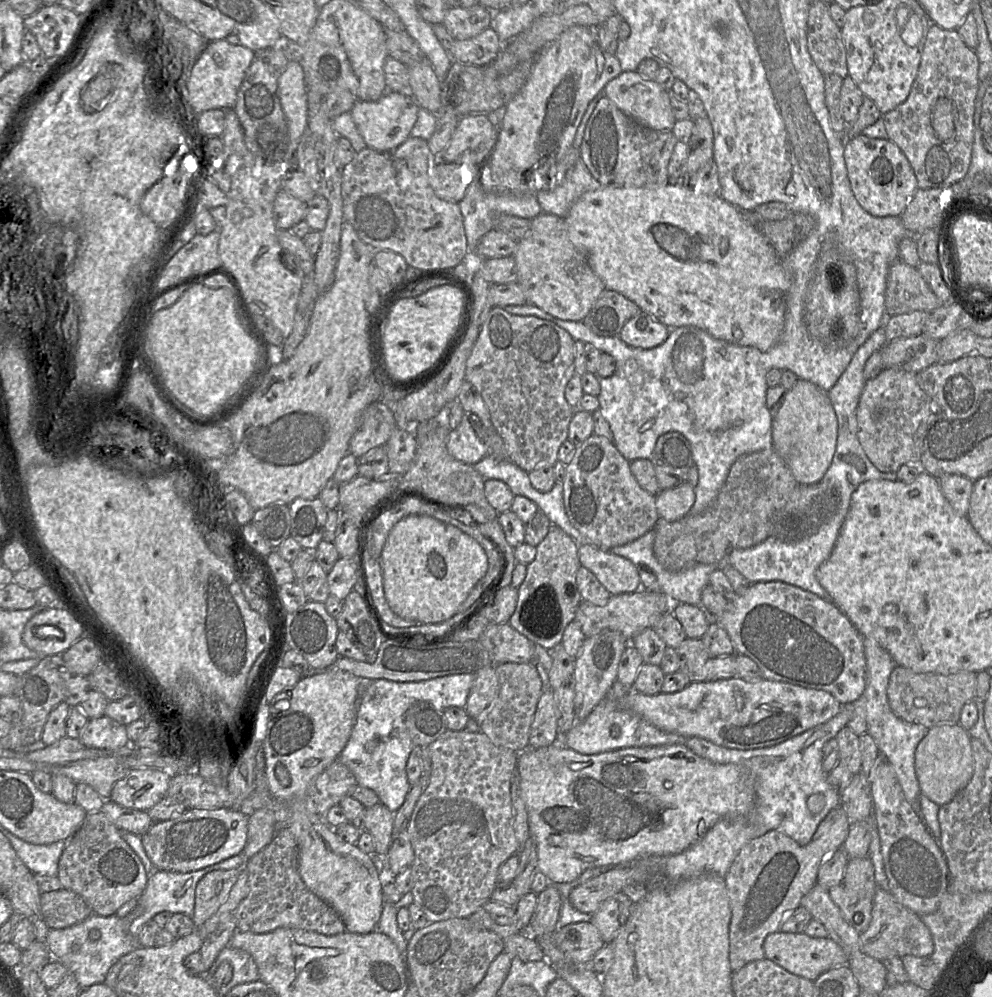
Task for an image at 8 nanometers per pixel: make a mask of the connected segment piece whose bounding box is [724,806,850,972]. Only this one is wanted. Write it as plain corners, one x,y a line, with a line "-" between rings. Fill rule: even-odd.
838,806
820,822
806,845
798,844
775,829
751,840
741,849
724,877
731,908
729,961
733,972
749,962
765,958
765,938
779,931
786,916
801,905
801,899
817,883
820,865
843,846
849,827
846,812

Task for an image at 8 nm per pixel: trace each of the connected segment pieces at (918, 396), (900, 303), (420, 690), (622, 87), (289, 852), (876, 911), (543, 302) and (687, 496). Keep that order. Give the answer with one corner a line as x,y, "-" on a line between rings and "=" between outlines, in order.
896,368
884,369
878,376
865,382
863,391
861,393
857,412
857,438
862,446
866,456
873,463
873,465
881,472
896,472
902,465
906,464
920,464
920,458
922,454
922,447
925,437
925,432
929,424
929,418
937,411
932,410
930,397
919,387
916,381
916,373
904,371
=
894,261
887,274
885,310
887,316
916,311
931,313
941,306
917,268
=
472,673
442,676
419,682
373,680
361,700
351,736
338,759
353,773
358,785
372,789
378,795
380,802
395,813
404,803
411,787
407,779
406,764
410,753
417,748
406,728
405,712
418,701
429,702
439,710
446,710
449,707
465,708
474,680
475,674
=
636,71
622,72
606,84
603,93
619,110
643,127
656,131
672,131
677,121
672,112
669,91
=
279,827
272,841
245,864
248,893
234,911
237,930
265,934
278,928
296,928
332,936
346,931
337,912
314,894
298,871
298,846
288,827
=
877,887
873,895
872,920
860,935
860,949
864,954
883,961
893,956
928,956
934,950
934,943
928,927
918,914
899,903
888,890
=
541,212
530,222
530,229
518,241
513,254
517,267
516,283
521,287
527,303
558,319
581,322
589,313
599,295
606,289
604,283
590,267
587,256
571,242
564,218
=
687,482
676,487
659,491
655,504
659,517
677,521
686,516
696,500
694,488

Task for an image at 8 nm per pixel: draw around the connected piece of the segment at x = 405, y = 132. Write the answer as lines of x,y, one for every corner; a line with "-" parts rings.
386,91
376,101
357,100
350,113
366,147
376,151
393,151
411,136
419,109
419,104
413,96

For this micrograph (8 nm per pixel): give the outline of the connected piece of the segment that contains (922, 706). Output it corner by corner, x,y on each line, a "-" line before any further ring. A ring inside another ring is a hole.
903,666
892,670
887,697
891,710
900,719
927,728
959,722
963,706
976,695
976,672
960,671
954,674
917,673

